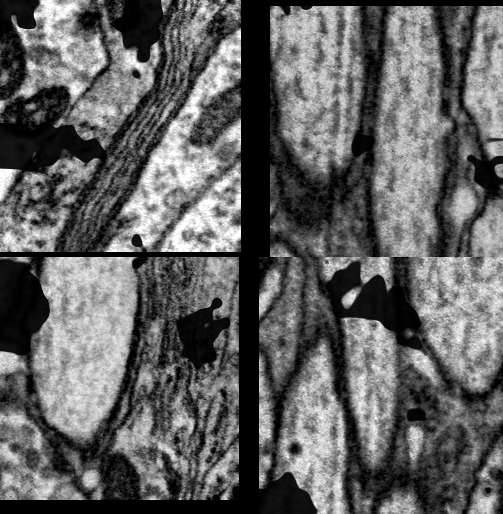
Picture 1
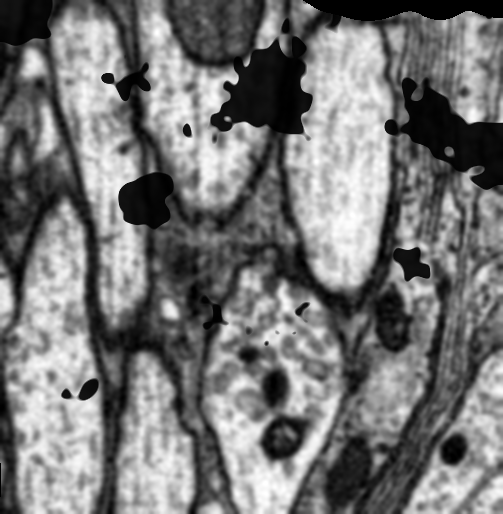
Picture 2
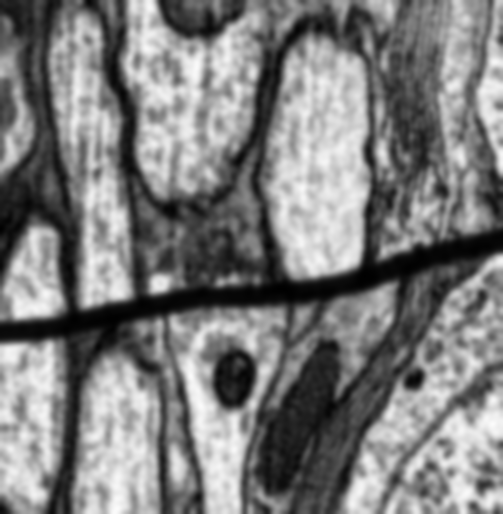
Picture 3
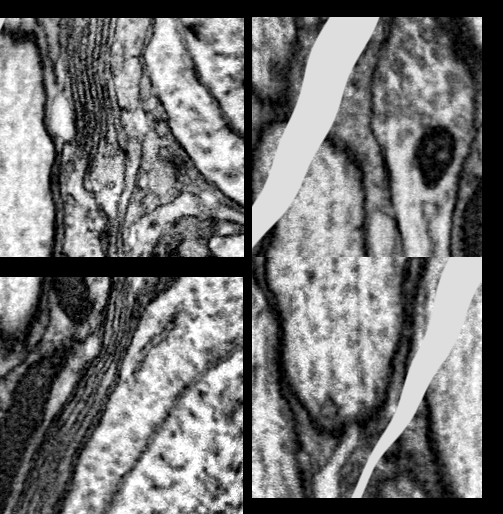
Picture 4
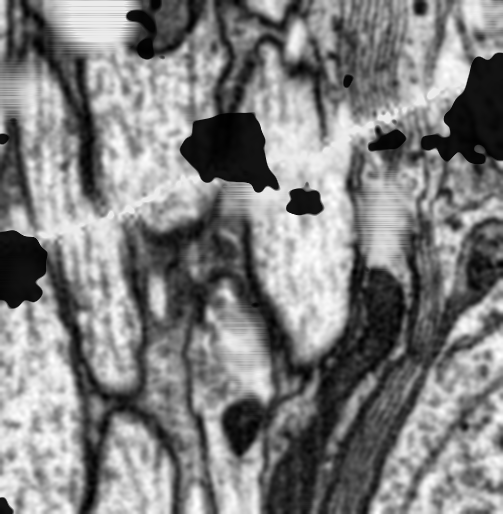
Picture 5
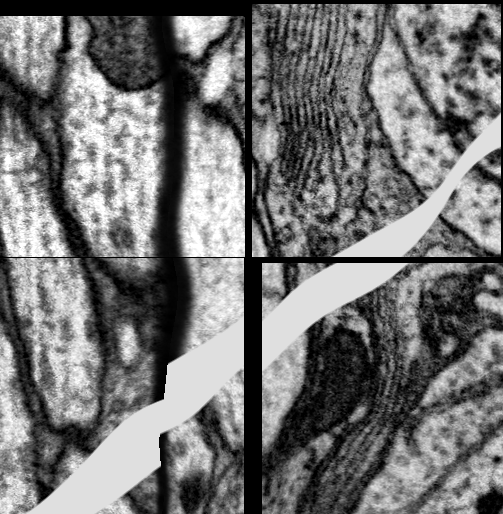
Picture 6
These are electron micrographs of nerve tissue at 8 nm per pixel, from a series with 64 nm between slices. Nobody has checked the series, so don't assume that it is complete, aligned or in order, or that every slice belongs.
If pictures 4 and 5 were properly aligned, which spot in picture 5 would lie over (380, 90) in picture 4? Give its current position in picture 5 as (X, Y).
(189, 350)

